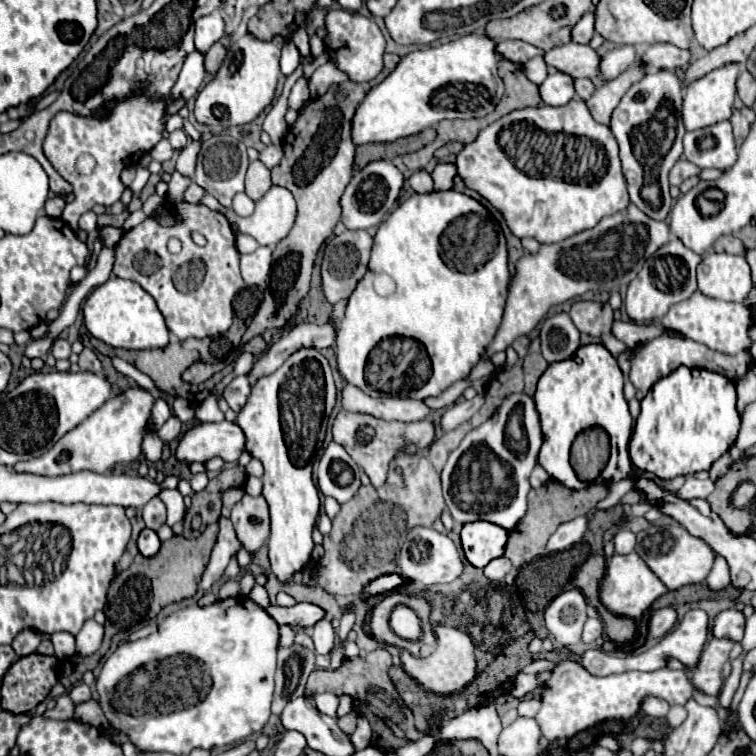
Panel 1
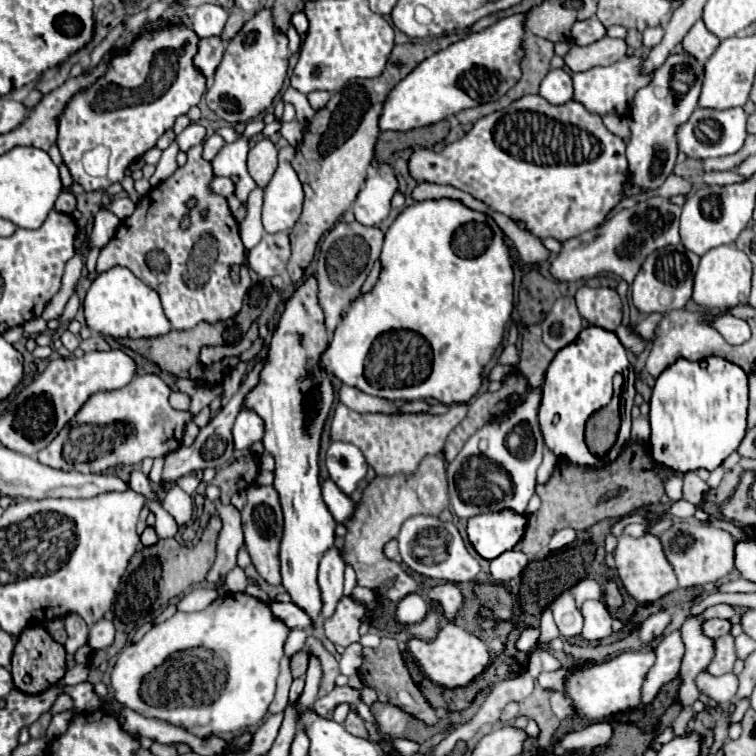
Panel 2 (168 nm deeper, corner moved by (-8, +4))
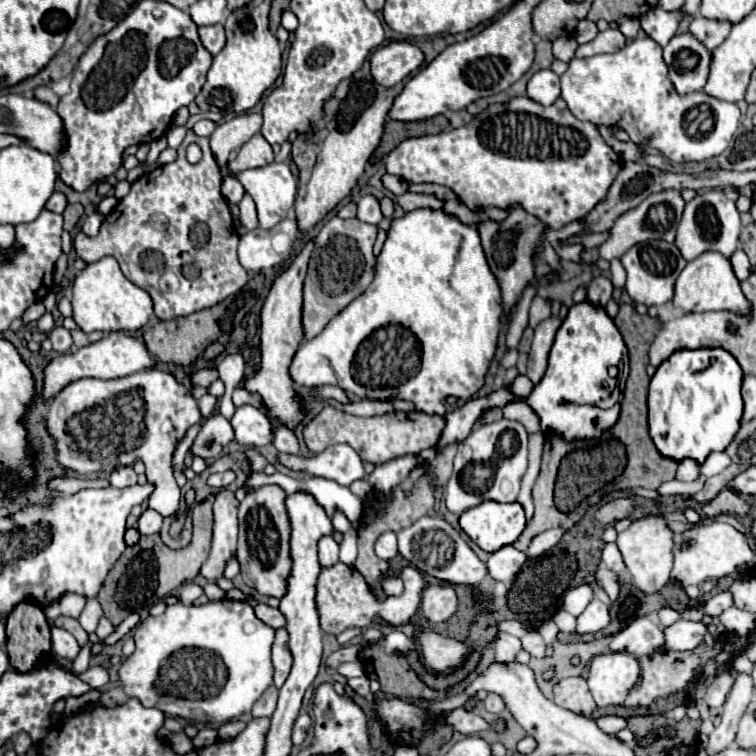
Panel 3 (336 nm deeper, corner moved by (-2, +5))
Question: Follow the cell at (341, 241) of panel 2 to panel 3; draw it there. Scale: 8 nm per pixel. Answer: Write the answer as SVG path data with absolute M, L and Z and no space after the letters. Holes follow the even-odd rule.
M332 217L320 229L314 239L314 251L304 281L304 305L302 305L302 341L316 337L342 309L346 309L374 279L376 257L372 253L376 241L376 227L358 219ZM352 247L352 259L350 259Z

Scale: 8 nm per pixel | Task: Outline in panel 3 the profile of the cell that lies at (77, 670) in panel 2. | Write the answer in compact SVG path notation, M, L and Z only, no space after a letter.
M88 641L88 643L82 647L82 653L80 653L80 655L74 659L74 663L72 663L72 669L74 669L76 673L84 673L84 671L88 669L90 653L92 653L92 643Z

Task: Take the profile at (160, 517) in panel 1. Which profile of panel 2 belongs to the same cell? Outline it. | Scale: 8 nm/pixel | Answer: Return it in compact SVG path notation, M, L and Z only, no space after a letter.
M132 470L132 476L130 476L128 484L130 484L130 488L132 488L134 492L138 492L138 494L142 494L142 496L158 502L158 504L162 504L160 498L158 498L158 494L156 494L156 490L152 488L148 476L146 476L142 470Z

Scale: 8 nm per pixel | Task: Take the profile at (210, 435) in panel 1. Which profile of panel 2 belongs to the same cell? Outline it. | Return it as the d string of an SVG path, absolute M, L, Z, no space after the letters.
M240 410L232 426L234 448L248 450L254 442L262 440L262 434L264 434L264 422L260 420L260 416L252 410Z

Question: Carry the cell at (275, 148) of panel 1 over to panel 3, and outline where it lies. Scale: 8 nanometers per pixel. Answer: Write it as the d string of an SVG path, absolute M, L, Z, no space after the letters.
M270 163L234 175L258 207L258 221L262 229L270 229L294 207L296 179L286 163Z

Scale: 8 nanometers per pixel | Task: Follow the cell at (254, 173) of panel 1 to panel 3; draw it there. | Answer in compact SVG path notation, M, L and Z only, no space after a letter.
M256 133L250 141L246 141L240 147L238 157L234 161L226 163L226 169L228 169L228 175L236 175L244 169L262 167L262 165L272 163L272 161L274 161L274 153L272 153L270 143L260 133Z

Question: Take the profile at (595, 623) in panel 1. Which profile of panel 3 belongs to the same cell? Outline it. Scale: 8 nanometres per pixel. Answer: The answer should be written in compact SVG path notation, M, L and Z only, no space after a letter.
M594 599L586 611L578 617L578 627L576 633L596 633L600 629L604 629L610 623L610 615L608 615L608 605L604 605L602 601Z

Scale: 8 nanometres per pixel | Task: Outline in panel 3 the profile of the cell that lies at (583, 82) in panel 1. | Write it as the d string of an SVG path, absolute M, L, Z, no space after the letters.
M650 37L634 39L622 51L614 49L614 52L616 53L592 55L586 59L574 57L568 71L560 77L562 99L568 103L568 109L574 117L578 117L580 121L590 121L594 125L618 127L630 135L632 143L656 149L674 163L706 161L720 155L728 147L740 123L740 109L736 107L736 103L716 99L704 91L694 91L686 95L676 93L668 77L668 65L662 59L662 47Z

